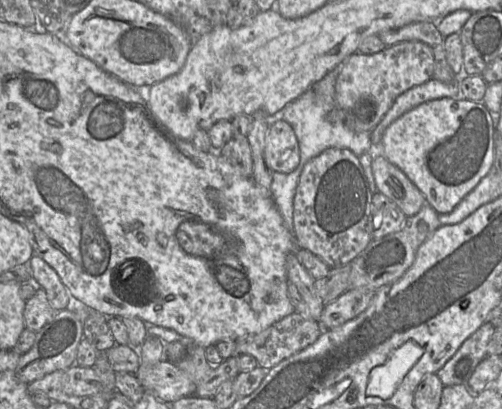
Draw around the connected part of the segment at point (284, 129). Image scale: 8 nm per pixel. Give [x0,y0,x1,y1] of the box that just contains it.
[264,119,300,173]

